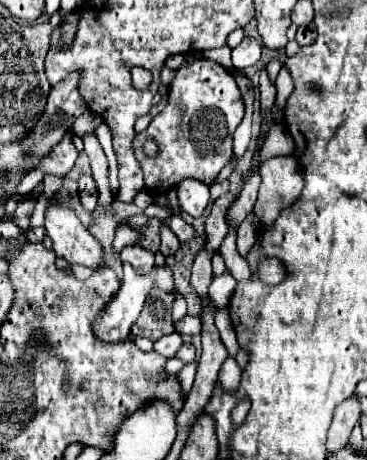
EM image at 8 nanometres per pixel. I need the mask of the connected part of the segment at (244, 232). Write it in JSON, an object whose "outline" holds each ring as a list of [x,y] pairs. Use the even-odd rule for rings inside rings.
{"outline":[[[251,213],[239,225],[239,231],[237,231],[237,251],[241,257],[251,249],[251,245],[255,241],[255,233],[257,233],[257,215]]]}

